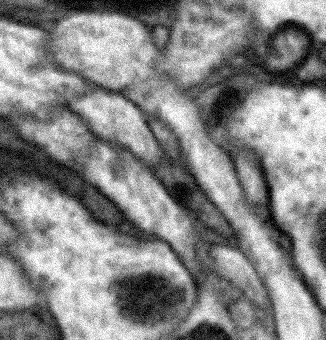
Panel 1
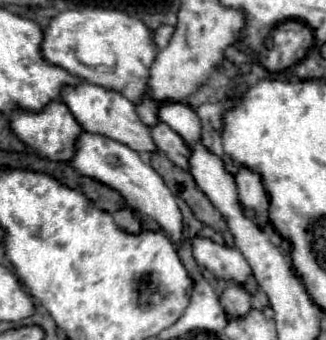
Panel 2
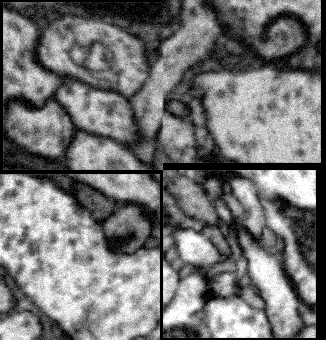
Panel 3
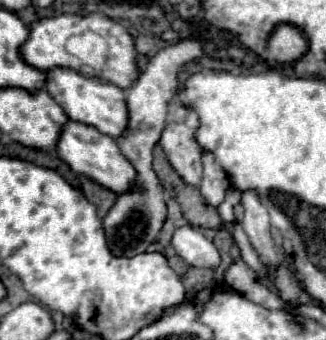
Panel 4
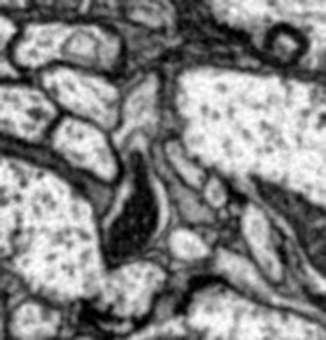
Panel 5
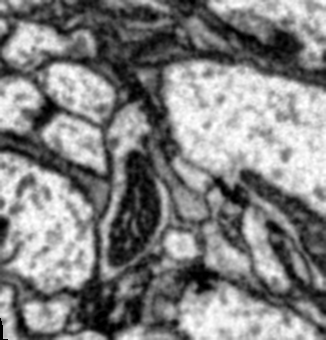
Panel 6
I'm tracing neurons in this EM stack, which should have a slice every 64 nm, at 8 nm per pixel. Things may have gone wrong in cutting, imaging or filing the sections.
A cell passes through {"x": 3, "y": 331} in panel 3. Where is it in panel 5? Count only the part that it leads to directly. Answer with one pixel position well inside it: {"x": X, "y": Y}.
{"x": 33, "y": 322}

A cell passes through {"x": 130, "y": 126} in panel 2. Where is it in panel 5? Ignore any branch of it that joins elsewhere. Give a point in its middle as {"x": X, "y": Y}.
{"x": 83, "y": 93}

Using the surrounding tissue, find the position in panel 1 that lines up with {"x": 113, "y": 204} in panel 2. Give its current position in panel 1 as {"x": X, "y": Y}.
{"x": 111, "y": 216}

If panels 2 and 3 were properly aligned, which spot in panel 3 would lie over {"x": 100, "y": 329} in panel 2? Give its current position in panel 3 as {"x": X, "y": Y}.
{"x": 93, "y": 334}

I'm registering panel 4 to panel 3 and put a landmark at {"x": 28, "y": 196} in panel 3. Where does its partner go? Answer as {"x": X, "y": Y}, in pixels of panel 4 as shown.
{"x": 36, "y": 192}

